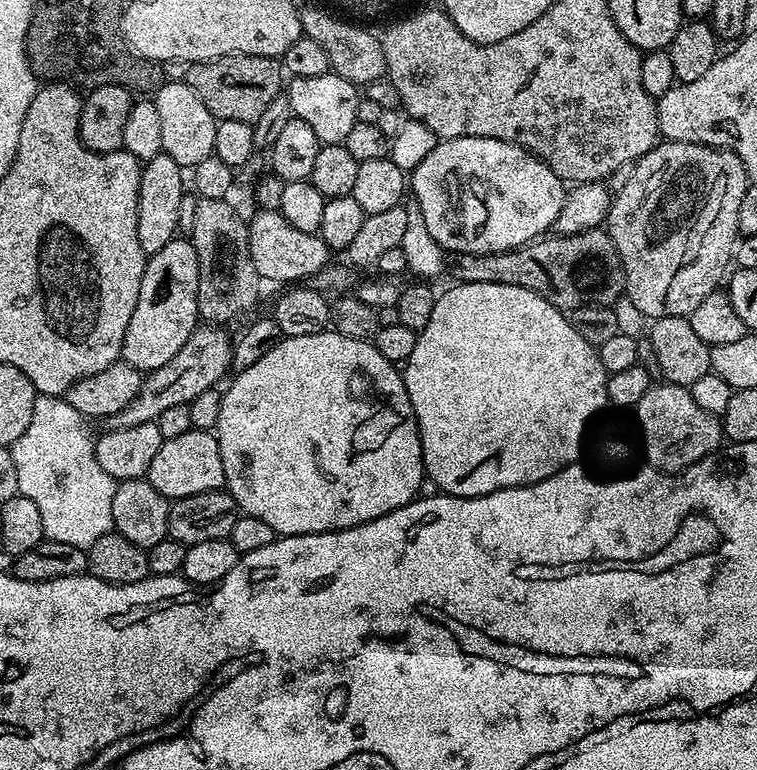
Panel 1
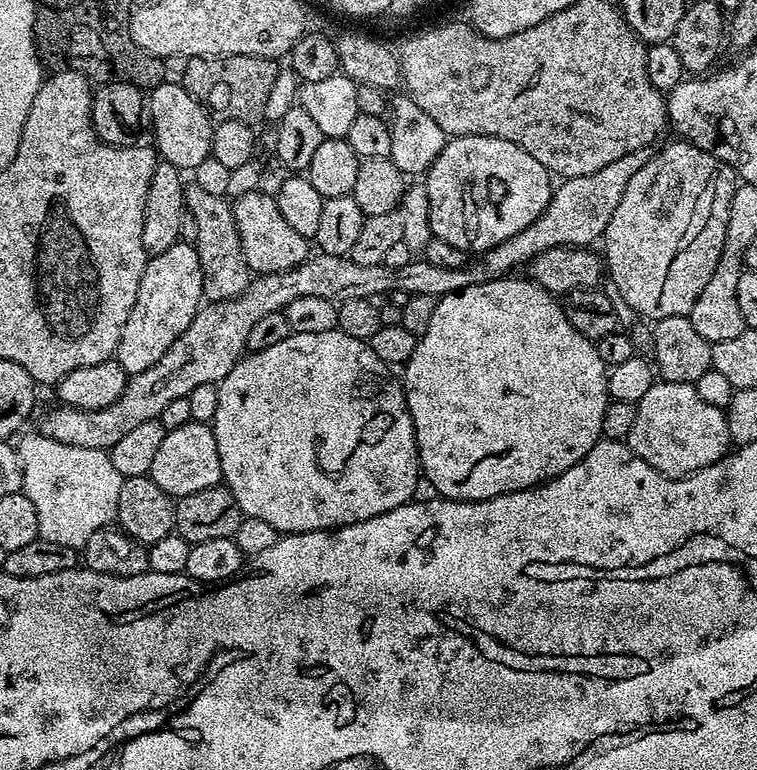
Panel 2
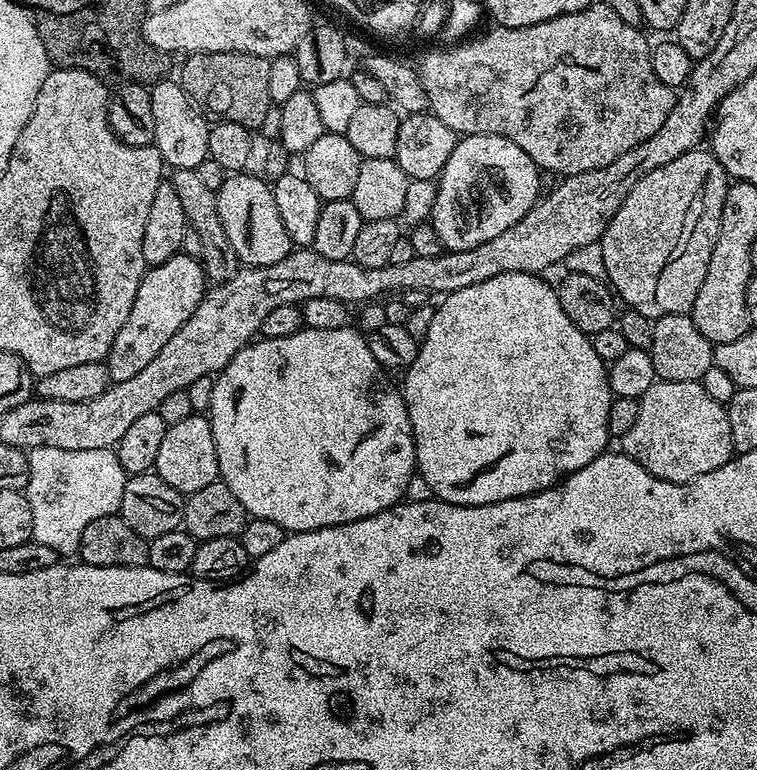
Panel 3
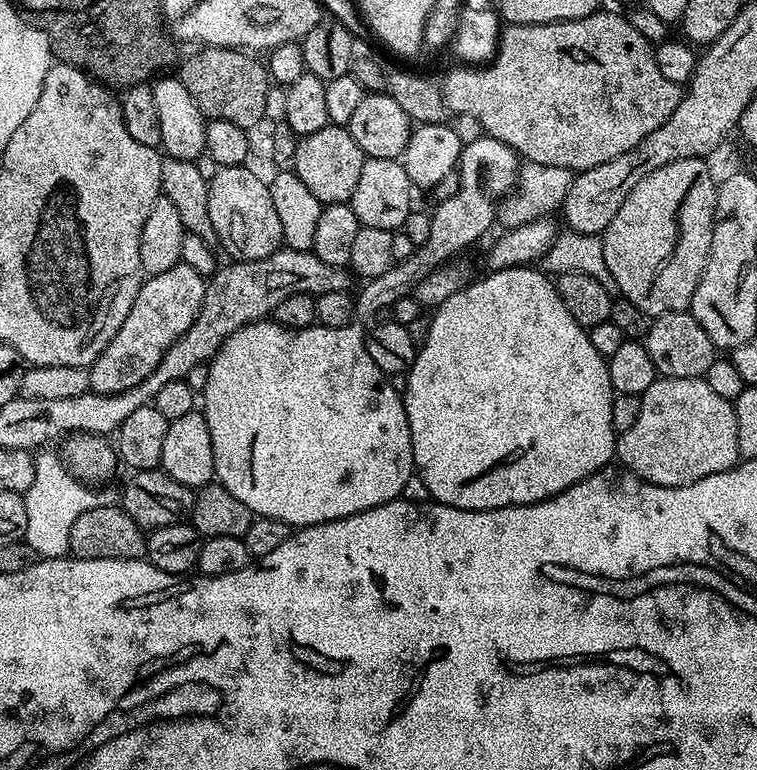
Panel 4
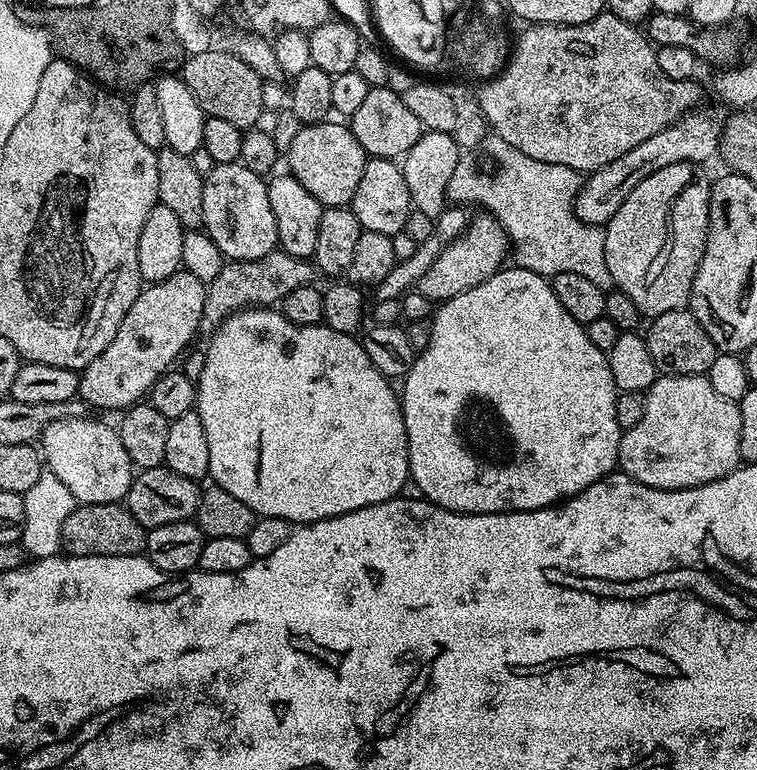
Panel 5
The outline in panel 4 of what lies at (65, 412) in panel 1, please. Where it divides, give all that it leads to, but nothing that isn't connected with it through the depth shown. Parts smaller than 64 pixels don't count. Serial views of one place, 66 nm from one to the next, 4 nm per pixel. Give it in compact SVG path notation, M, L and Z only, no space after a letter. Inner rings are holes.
M44 450L36 456L34 482L30 490L23 493L26 502L26 534L23 541L36 551L40 558L64 558L69 555L70 530L74 522L82 518L88 510L94 510L102 502L102 496L95 492L95 487L81 480L71 467L52 450Z

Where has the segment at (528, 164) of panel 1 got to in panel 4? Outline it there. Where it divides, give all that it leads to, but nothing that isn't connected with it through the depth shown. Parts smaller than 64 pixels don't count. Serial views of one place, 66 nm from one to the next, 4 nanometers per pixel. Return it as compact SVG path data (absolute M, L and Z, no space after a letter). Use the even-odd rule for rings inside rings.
M480 134L477 140L468 140L463 145L458 165L458 177L461 184L456 193L448 196L436 212L431 213L430 238L419 248L434 258L435 268L441 267L451 256L459 254L463 248L471 246L475 240L480 240L495 225L498 220L498 208L492 204L492 196L503 198L513 191L522 167L521 157L517 156L513 148L508 148L498 142L493 136Z

